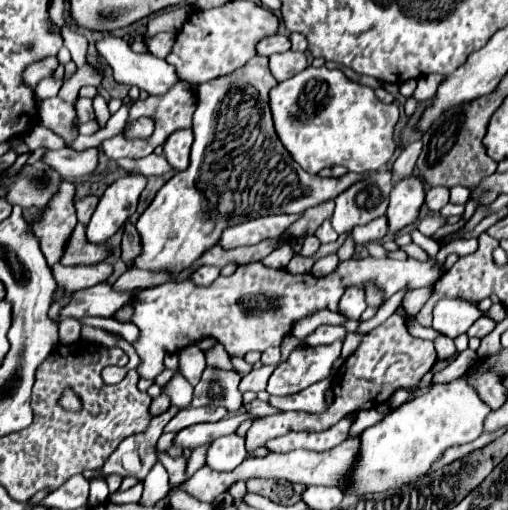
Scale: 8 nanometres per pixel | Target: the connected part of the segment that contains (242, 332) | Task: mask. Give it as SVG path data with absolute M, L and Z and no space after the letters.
M412 257L406 261L364 259L364 263L348 259L340 263L334 273L314 277L312 273L292 275L286 269L268 269L262 263L246 263L230 277L220 275L208 287L194 285L194 281L188 279L184 283L164 283L142 291L114 291L108 283L102 283L100 287L80 291L80 295L76 295L76 299L72 299L72 303L68 303L62 311L62 317L114 317L124 305L132 305L134 313L130 323L136 319L134 325L140 329L140 337L132 343L142 359L138 373L144 379L154 379L164 371L162 359L166 353L178 353L180 349L196 343L200 337L218 339L228 355L238 357L244 357L248 351L280 347L282 337L290 335L296 321L320 309L334 311L348 283L362 287L364 279L372 279L374 283L380 283L380 287L384 287L384 295L390 297L402 289L412 291L432 285L442 275L442 265L444 263L438 263L436 259L422 263Z

